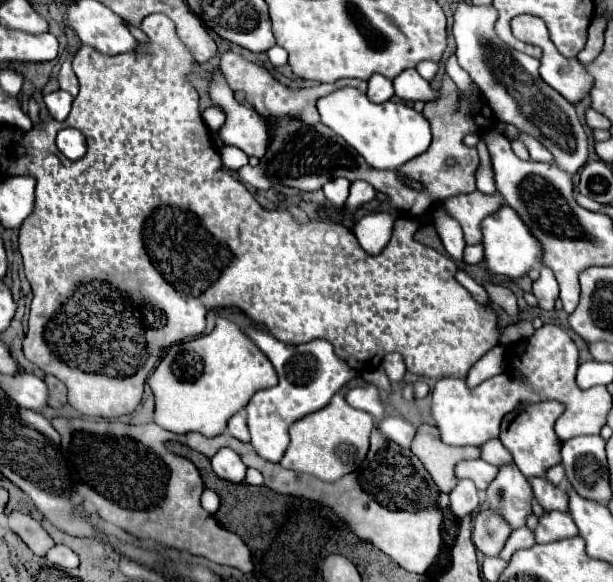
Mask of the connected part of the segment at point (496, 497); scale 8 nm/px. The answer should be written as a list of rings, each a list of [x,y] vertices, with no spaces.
[[[508,464],[500,466],[498,476],[486,488],[486,500],[490,510],[498,512],[510,528],[520,528],[526,524],[526,518],[532,514],[532,500],[534,492],[526,476]]]

